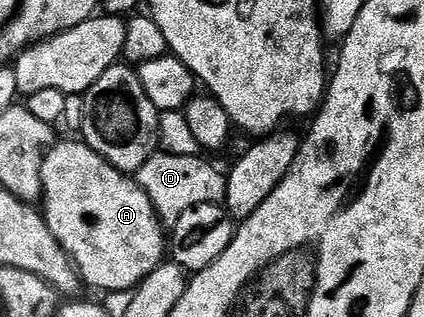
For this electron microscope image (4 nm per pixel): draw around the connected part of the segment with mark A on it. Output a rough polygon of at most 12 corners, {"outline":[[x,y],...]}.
{"outline":[[82,140],[42,164],[42,213],[96,290],[166,258],[135,177]]}

